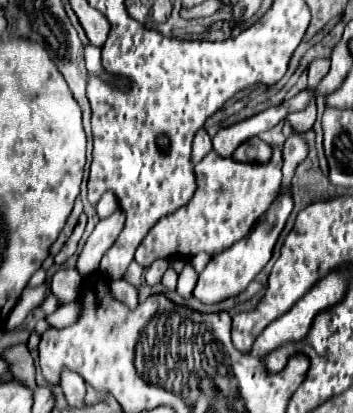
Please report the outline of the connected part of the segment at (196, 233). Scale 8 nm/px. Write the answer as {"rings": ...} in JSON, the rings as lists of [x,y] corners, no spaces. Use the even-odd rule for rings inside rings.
{"rings":[[[209,152],[195,166],[197,192],[193,194],[193,200],[189,200],[189,204],[181,206],[177,212],[161,218],[149,230],[137,248],[135,260],[147,268],[157,258],[189,258],[197,252],[207,252],[213,256],[227,250],[237,240],[247,236],[261,212],[269,208],[281,186],[281,169],[281,153],[278,161],[272,159],[267,164],[241,164],[233,158],[223,158],[217,156],[217,152]]]}

